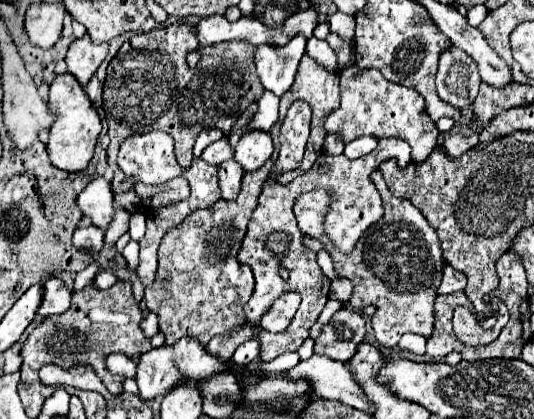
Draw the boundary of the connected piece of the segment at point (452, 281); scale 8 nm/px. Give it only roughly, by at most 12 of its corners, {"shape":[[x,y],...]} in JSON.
{"shape":[[444,267],[440,295],[466,289],[464,273]]}

